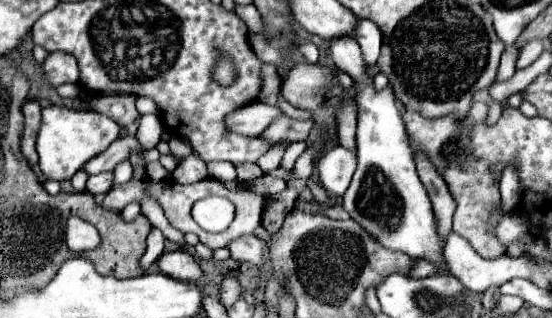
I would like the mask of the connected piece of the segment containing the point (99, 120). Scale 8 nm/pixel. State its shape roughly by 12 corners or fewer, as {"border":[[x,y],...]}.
{"border":[[42,108],[40,170],[70,180],[120,136],[94,110]]}

